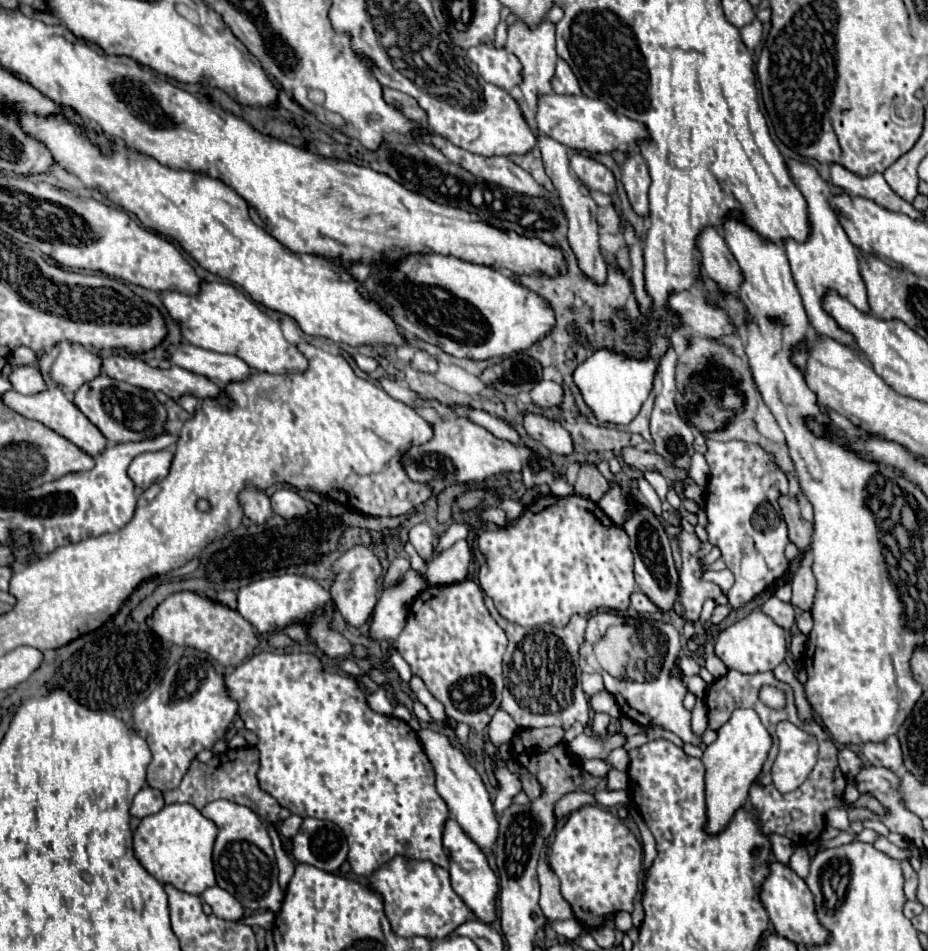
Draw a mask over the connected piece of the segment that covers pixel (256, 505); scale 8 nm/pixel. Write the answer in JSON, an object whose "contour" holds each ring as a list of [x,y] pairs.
{"contour":[[[248,486],[248,488],[240,494],[240,502],[242,502],[242,506],[244,506],[246,516],[248,516],[252,522],[264,524],[264,520],[268,520],[268,516],[274,516],[270,498],[268,498],[264,492],[260,492],[260,490],[252,488],[252,486]]]}

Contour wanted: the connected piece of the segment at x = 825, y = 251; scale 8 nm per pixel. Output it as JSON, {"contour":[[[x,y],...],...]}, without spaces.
{"contour":[[[788,160],[788,168],[790,174],[796,182],[796,186],[800,188],[800,192],[804,194],[806,202],[808,202],[808,212],[810,212],[810,226],[812,232],[808,236],[808,240],[804,244],[798,244],[794,240],[786,240],[784,248],[786,248],[786,256],[790,260],[790,268],[794,274],[794,282],[800,290],[808,320],[812,324],[812,328],[816,332],[820,332],[820,336],[832,336],[834,340],[840,340],[840,344],[856,344],[854,336],[850,332],[844,332],[844,328],[840,328],[836,324],[836,320],[824,310],[824,296],[828,292],[836,292],[838,296],[846,298],[850,304],[854,304],[860,312],[870,314],[868,308],[868,298],[866,298],[866,288],[864,288],[864,280],[860,276],[860,268],[858,268],[858,250],[856,246],[848,240],[846,232],[842,230],[836,212],[830,208],[828,200],[832,196],[828,184],[820,178],[820,174],[816,172],[814,166],[810,164],[802,164],[796,160]]]}

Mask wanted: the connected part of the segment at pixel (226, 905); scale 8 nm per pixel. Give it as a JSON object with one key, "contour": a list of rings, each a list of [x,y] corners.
{"contour":[[[212,886],[202,892],[202,900],[212,908],[212,912],[222,920],[240,920],[244,918],[242,904],[226,890]]]}

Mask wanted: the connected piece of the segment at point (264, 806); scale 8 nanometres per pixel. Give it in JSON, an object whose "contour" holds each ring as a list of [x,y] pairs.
{"contour":[[[252,746],[238,748],[238,750],[228,748],[220,756],[212,756],[212,760],[208,760],[208,762],[200,762],[194,758],[188,772],[184,774],[180,786],[164,792],[164,802],[166,804],[174,804],[174,802],[192,804],[198,810],[202,810],[212,800],[220,800],[220,798],[232,800],[236,804],[244,804],[244,806],[252,808],[252,812],[256,812],[258,818],[264,820],[268,826],[278,826],[280,804],[258,786],[258,780],[256,780],[258,766],[260,766],[258,764],[258,748],[252,748]]]}

